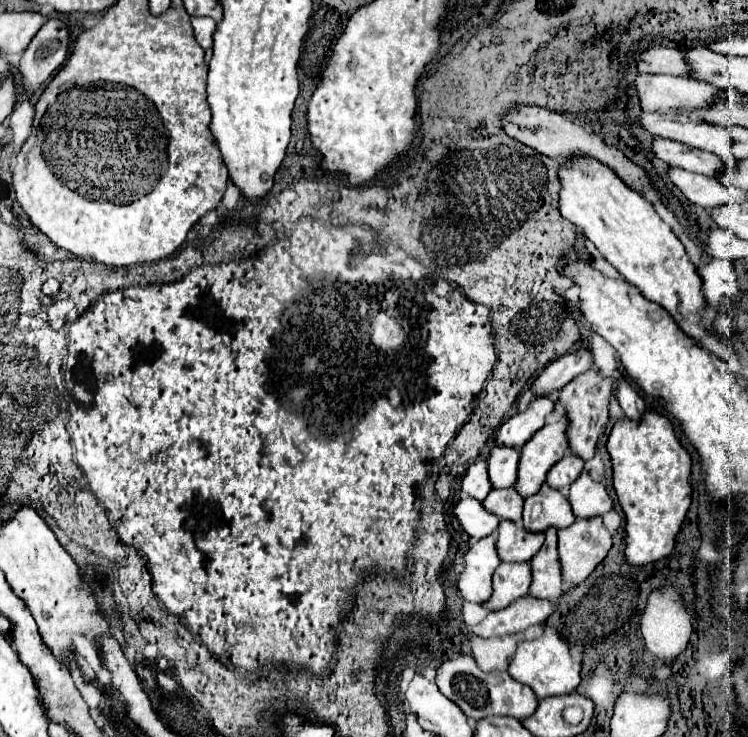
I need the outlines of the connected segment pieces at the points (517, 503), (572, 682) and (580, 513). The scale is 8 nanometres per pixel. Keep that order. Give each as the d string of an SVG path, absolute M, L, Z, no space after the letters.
M515 486L511 488L495 488L489 492L489 496L483 500L483 506L497 514L501 520L515 520L521 522L523 512L523 496L515 492Z
M545 628L543 636L535 638L535 640L521 642L509 664L509 674L515 680L519 680L521 684L527 684L537 694L537 698L561 696L561 694L573 692L581 680L579 672L581 672L581 664L571 658L567 642L561 640L553 628Z
M587 470L579 476L579 480L575 480L575 484L571 484L569 502L577 518L603 516L613 506L605 486L599 480L593 480Z

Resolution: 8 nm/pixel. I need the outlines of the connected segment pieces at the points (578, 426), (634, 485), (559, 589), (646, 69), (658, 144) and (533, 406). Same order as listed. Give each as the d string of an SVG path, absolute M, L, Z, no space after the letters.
M589 370L583 376L577 376L575 380L571 380L559 392L559 402L563 404L565 414L569 418L569 428L567 428L569 446L583 460L593 458L599 434L609 420L609 398L613 392L613 384L615 384L615 378L603 376L599 370Z
M627 380L619 382L617 400L629 420L615 422L607 450L613 464L613 486L625 512L625 560L635 566L645 566L673 552L675 538L691 504L691 486L687 482L691 456L679 444L671 422L647 410L643 398Z
M547 528L545 532L545 542L541 546L541 550L531 558L531 570L533 570L533 582L531 582L531 596L535 598L547 598L547 600L555 600L563 594L563 576L559 572L559 552L555 548L557 544L557 530L555 528Z
M655 46L647 50L645 54L641 54L639 72L641 74L669 74L669 76L685 78L691 74L691 66L687 64L683 50Z
M655 138L653 154L675 168L685 168L713 178L719 176L719 168L725 168L731 164L727 160L721 160L719 156L713 156L711 152L695 150L695 148L689 148L687 144L665 140L665 138Z
M535 396L523 412L511 416L495 434L497 444L521 448L539 428L545 426L545 418L553 412L555 400L551 396Z

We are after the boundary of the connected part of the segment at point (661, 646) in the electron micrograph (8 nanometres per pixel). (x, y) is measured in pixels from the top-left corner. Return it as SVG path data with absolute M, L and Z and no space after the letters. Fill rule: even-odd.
M663 588L661 592L653 592L649 598L649 606L641 620L641 634L645 640L645 646L665 662L673 660L679 652L685 650L689 636L691 636L691 618L679 598L679 594L673 588Z

